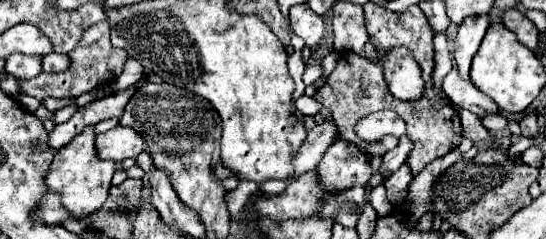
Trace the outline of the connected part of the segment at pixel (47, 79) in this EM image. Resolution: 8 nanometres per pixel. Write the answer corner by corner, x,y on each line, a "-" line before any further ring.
101,21
95,27
89,27
83,33
83,37
87,37
87,45
77,45
69,53
71,65
63,73
59,73
59,75
41,73
41,75
37,75
29,81
17,79
17,91
21,95
31,95
31,97
43,101
45,97
79,97
81,93
89,93
89,91
93,91
95,87
99,87
103,83
115,81
123,71
123,65
127,61
127,51
115,49
111,45
111,41
109,41
109,23

